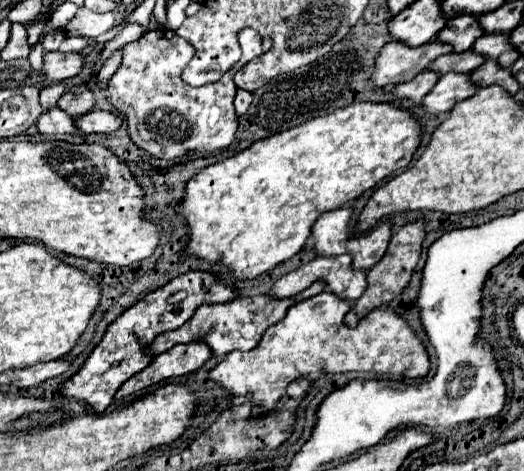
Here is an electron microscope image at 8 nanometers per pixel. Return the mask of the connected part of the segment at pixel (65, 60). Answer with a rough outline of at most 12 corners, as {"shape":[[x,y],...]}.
{"shape":[[44,52],[42,74],[60,82],[80,74],[82,56]]}

